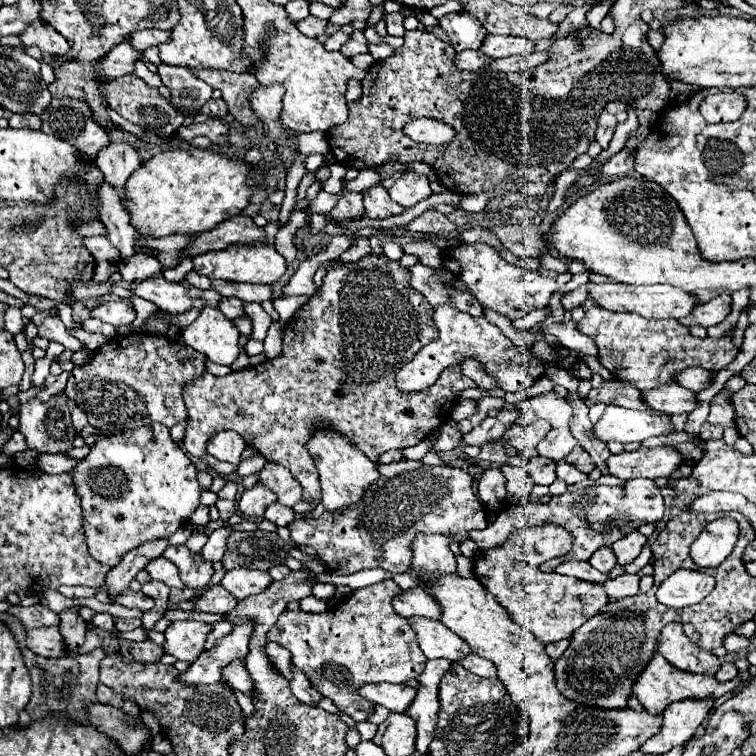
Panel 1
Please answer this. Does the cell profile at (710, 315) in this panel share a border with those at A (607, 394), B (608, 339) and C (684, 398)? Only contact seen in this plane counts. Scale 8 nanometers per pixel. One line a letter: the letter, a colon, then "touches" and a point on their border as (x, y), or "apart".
A: apart
B: touches (682, 323)
C: apart

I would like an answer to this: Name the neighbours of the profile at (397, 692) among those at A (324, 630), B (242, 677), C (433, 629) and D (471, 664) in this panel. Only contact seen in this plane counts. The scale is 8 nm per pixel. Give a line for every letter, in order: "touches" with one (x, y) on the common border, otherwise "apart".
A: touches (374, 683)
B: apart
C: apart
D: apart

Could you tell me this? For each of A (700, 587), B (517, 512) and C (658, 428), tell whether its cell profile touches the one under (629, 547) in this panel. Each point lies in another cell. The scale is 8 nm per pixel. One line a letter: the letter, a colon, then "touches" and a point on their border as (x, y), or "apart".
A: apart
B: touches (623, 537)
C: apart

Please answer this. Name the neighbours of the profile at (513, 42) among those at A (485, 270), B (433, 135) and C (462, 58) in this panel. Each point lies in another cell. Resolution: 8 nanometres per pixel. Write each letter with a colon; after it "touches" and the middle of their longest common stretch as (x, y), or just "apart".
A: apart
B: apart
C: touches (485, 54)

